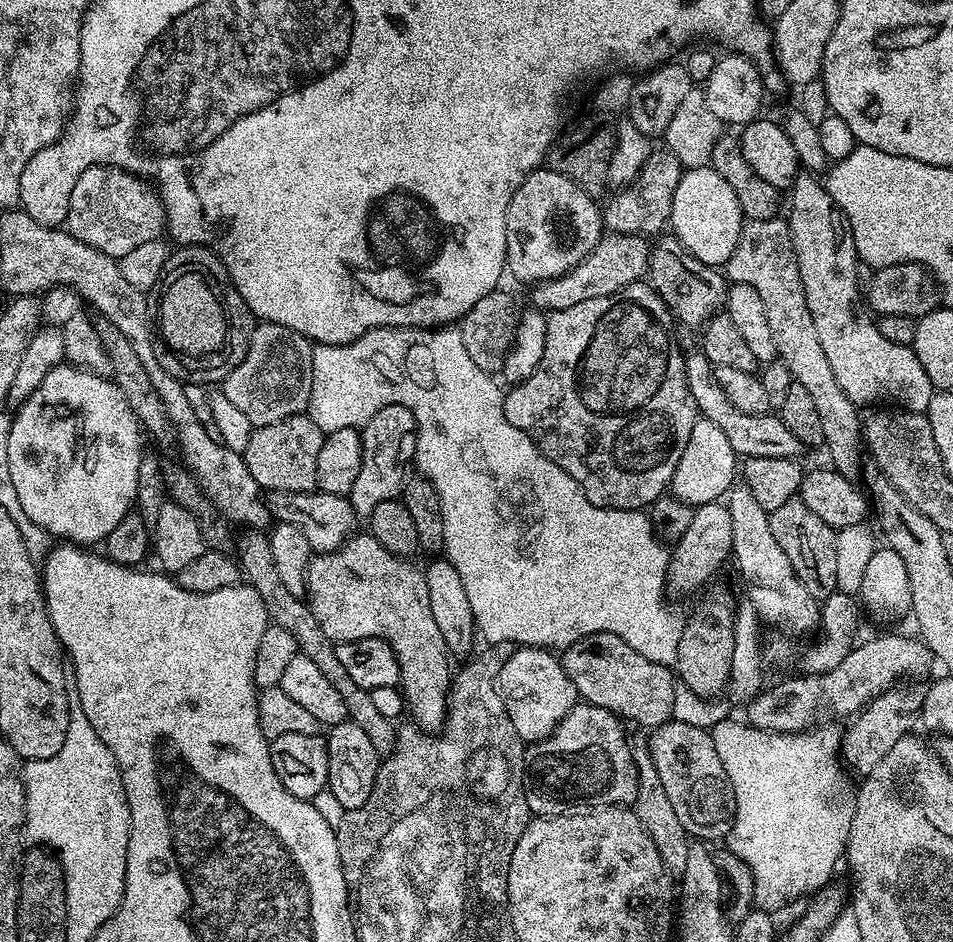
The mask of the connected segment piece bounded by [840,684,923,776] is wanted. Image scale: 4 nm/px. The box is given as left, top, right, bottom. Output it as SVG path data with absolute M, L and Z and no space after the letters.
M892 685L887 688L882 695L876 696L867 705L865 709L861 709L852 719L852 723L846 730L843 738L840 738L840 756L843 763L849 768L854 768L860 775L867 775L890 752L895 742L901 740L902 737L909 735L916 726L916 715L921 708L923 700L921 691L917 688L904 688L905 685Z

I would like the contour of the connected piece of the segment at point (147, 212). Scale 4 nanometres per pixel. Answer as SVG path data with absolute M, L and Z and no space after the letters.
M94 164L80 175L78 182L74 182L74 190L70 194L66 230L74 238L102 250L107 256L119 258L130 254L134 246L142 246L142 242L158 240L165 235L164 203L161 202L160 194L155 187L149 186L133 172L127 172L125 168L114 168L111 164Z

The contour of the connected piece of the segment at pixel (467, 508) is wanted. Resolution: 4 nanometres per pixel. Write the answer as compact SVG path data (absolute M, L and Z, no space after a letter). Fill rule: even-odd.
M437 326L431 328L374 328L372 331L362 334L362 338L358 338L349 344L316 344L312 349L312 397L306 409L306 415L315 422L324 433L333 432L334 430L346 430L347 428L359 429L363 424L370 419L374 414L378 414L378 410L382 410L382 406L387 404L397 404L398 406L406 406L414 414L416 419L416 443L414 445L414 464L418 467L419 475L425 476L427 480L434 486L434 490L438 490L438 498L442 506L442 534L444 535L444 550L443 555L454 566L454 570L458 570L458 574L462 578L462 586L466 586L466 595L470 597L470 610L474 610L474 622L476 623L477 633L481 637L485 636L485 641L488 644L497 644L498 642L510 642L517 646L531 646L533 648L542 648L545 650L560 650L569 643L570 636L566 633L571 628L576 628L574 633L575 639L581 640L590 634L598 634L599 632L609 632L610 634L618 634L618 638L622 638L622 642L626 642L626 646L634 646L634 650L638 650L638 654L642 654L642 658L650 658L650 662L661 662L665 659L664 652L668 652L668 656L674 658L678 654L678 644L682 638L684 630L685 617L680 616L680 612L672 604L667 604L664 601L666 597L666 581L668 579L668 558L670 555L669 549L666 547L665 541L659 540L654 533L648 521L647 515L640 510L622 510L621 508L603 508L602 506L594 506L590 502L590 498L586 498L586 494L578 486L578 482L574 482L574 478L570 478L570 474L566 474L566 470L562 470L560 466L554 462L550 462L550 458L546 458L538 450L538 446L524 433L518 430L518 426L510 426L510 422L506 422L506 414L504 413L504 392L495 384L493 377L489 373L482 371L474 364L474 358L470 358L470 350L466 350L466 342L462 342L462 334L459 327L456 326Z

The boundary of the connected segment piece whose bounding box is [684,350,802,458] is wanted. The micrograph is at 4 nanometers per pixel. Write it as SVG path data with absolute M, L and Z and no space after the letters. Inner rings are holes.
M703 351L688 352L684 357L684 373L686 374L686 386L696 403L697 413L703 419L714 422L722 434L726 434L730 446L734 446L737 457L740 458L796 458L801 454L802 445L798 438L794 438L790 426L782 422L778 414L771 411L762 414L742 414L730 398L726 398L726 393L722 391L722 386L718 386L714 366L704 356Z

